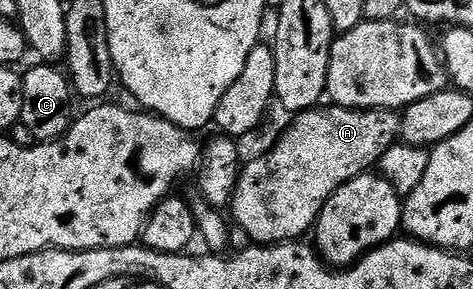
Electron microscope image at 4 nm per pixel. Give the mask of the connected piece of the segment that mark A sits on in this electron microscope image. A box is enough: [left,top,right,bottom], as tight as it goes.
[232,104,402,245]

